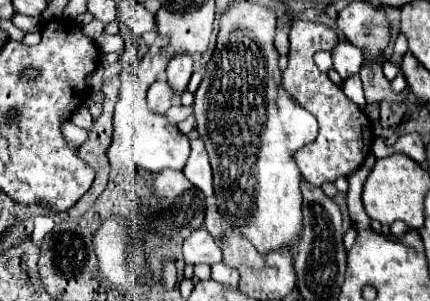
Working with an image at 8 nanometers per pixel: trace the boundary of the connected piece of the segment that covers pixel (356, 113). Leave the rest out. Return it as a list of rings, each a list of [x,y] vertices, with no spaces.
[[[294,20],[290,24],[290,54],[288,54],[288,68],[282,74],[286,92],[302,104],[308,112],[318,118],[320,134],[314,142],[304,146],[296,152],[296,164],[306,182],[314,186],[322,186],[324,182],[334,182],[340,176],[348,176],[362,166],[366,156],[370,154],[370,146],[374,140],[372,124],[356,106],[340,86],[336,86],[328,74],[320,72],[314,64],[314,54],[320,50],[332,50],[338,44],[338,32],[322,22],[308,22],[308,20]]]

